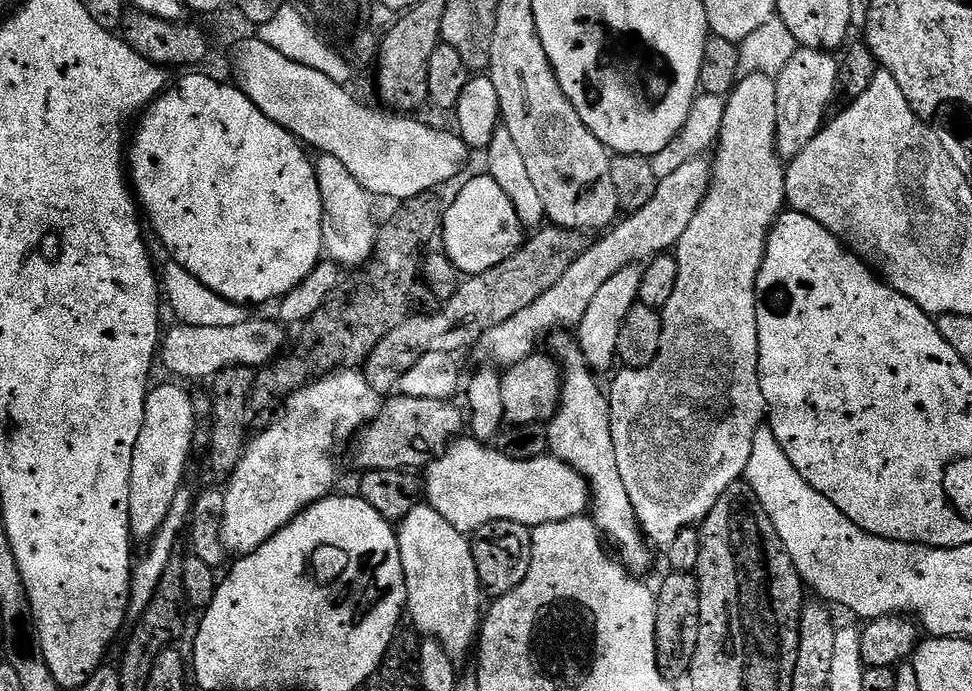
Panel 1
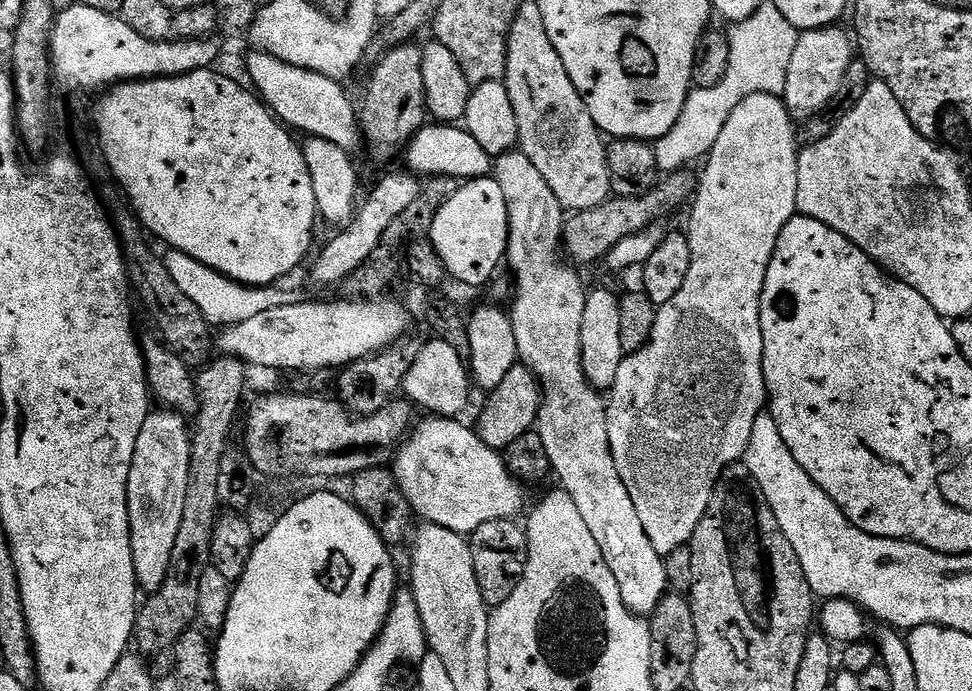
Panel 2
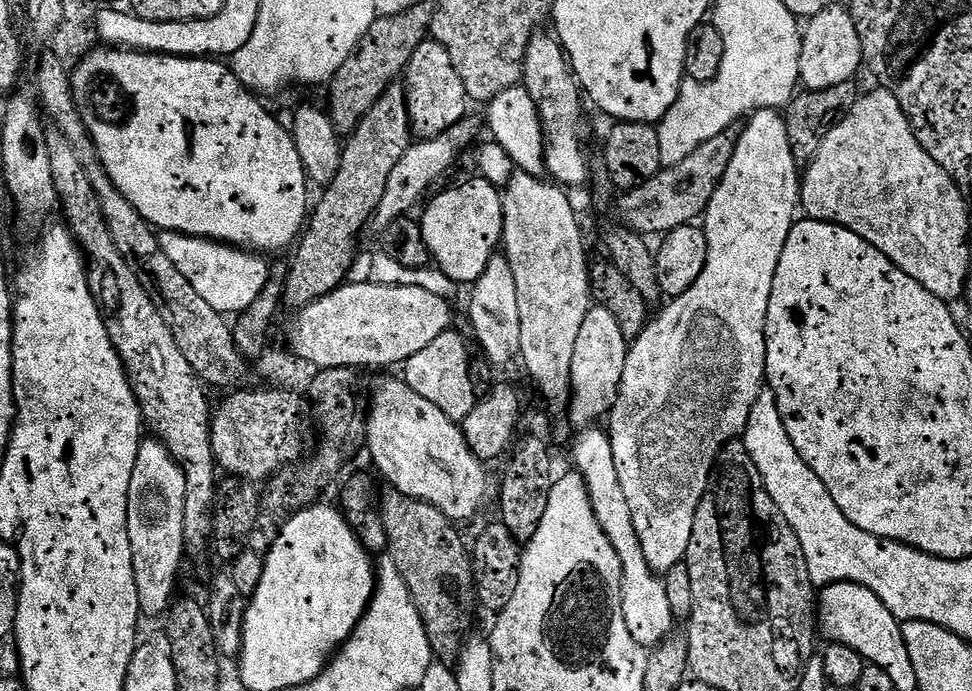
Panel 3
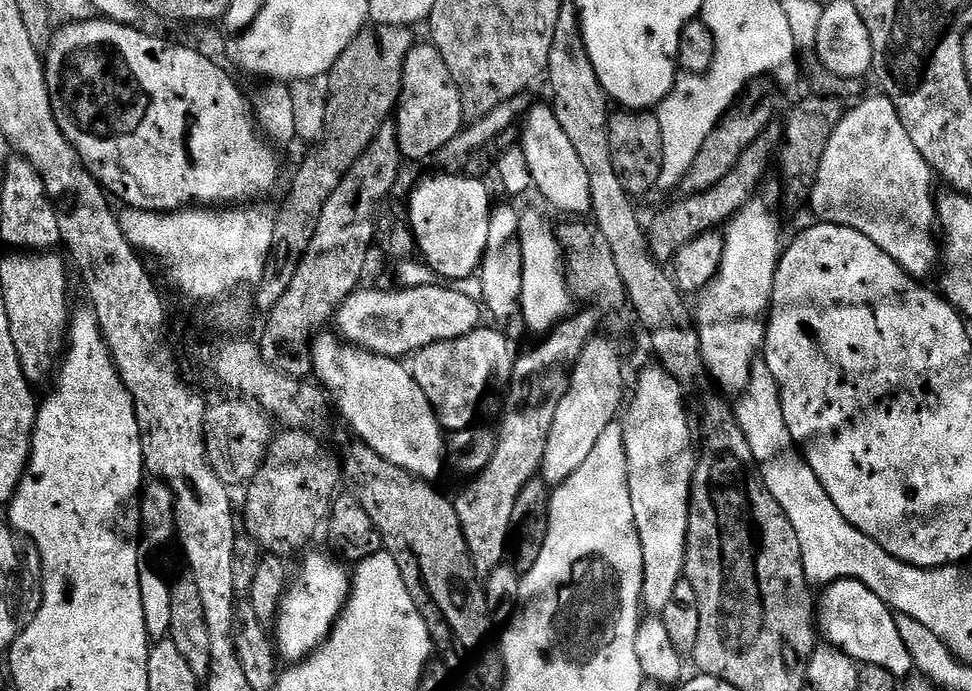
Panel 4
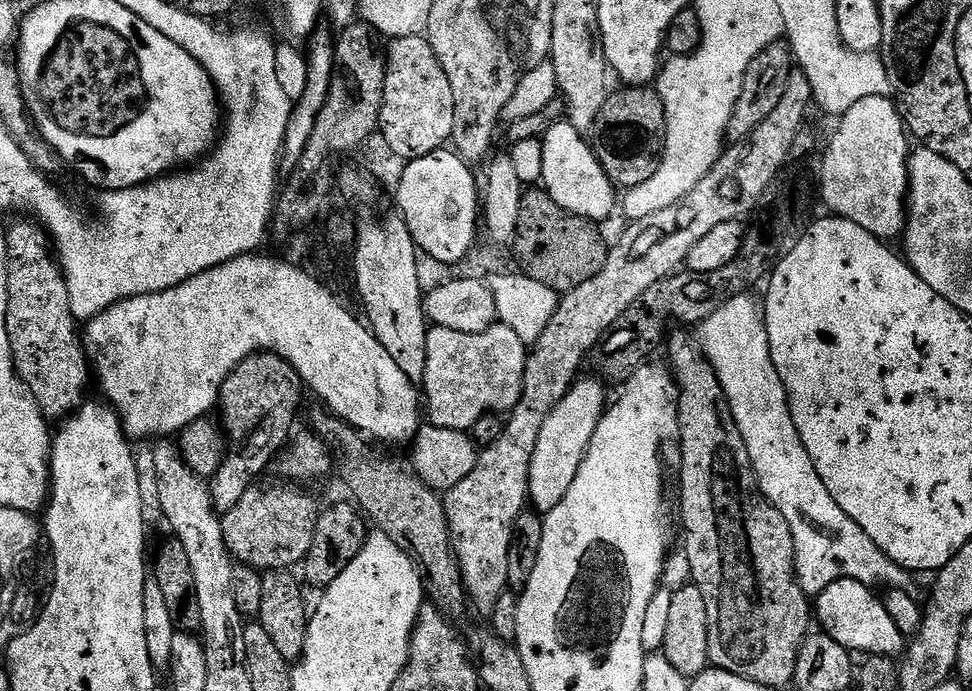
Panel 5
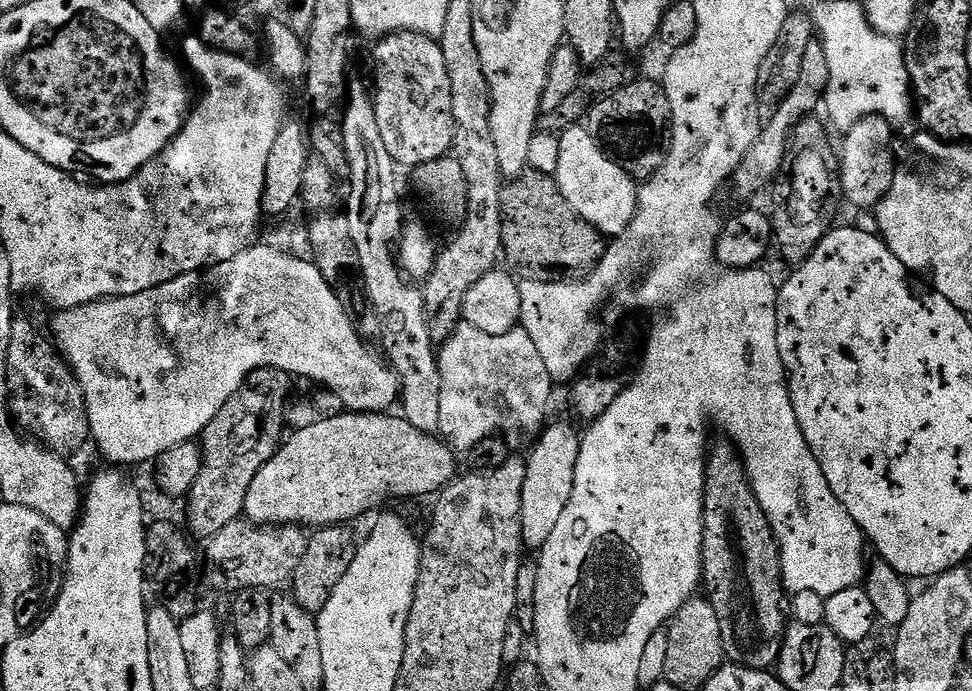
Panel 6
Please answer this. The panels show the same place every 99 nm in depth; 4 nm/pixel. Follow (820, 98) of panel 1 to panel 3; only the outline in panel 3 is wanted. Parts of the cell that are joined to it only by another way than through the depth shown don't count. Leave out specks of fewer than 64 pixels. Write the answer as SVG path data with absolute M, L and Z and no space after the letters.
M834 2L803 25L800 37L800 84L807 91L817 92L855 81L856 71L863 64L862 42L847 7L839 8L839 3Z

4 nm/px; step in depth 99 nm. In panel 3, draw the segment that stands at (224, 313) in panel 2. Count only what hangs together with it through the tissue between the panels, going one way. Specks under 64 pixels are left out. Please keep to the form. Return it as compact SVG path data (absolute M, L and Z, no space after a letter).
M181 232L163 233L160 245L174 266L214 306L214 310L225 314L245 312L262 294L270 279L270 264L263 255L251 250L238 248L230 244L222 244L219 240L204 240L201 236L184 236Z

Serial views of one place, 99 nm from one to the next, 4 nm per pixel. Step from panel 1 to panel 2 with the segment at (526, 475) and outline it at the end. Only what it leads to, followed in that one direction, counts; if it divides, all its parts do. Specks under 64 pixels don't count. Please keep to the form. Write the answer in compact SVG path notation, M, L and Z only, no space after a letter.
M432 416L411 429L404 443L396 449L394 471L396 481L406 494L410 506L421 521L437 524L446 530L454 530L461 534L471 534L486 522L495 520L512 520L524 508L525 485L508 472L504 457L497 449L486 446L482 442L475 427L459 424L456 418Z

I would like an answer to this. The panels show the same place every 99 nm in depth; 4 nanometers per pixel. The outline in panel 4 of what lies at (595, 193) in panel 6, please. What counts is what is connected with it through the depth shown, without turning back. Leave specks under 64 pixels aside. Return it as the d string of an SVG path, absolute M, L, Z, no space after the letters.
M551 103L536 104L527 109L523 117L524 141L522 147L525 152L526 162L529 163L529 172L532 175L532 182L535 191L540 191L550 203L556 208L561 208L564 212L584 212L587 213L592 206L590 198L590 180L586 178L586 170L582 167L582 162L578 159L578 153L574 151L574 146L570 138L566 138L566 130L558 126L558 118L552 112Z

